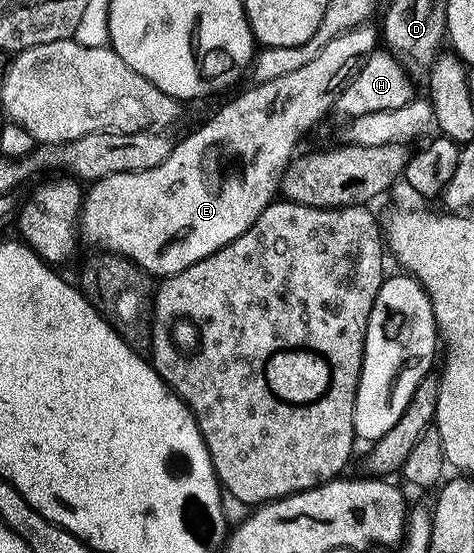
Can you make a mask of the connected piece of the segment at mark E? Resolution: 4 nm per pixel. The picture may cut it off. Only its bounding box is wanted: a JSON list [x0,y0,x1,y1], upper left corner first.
[79,23,379,278]

